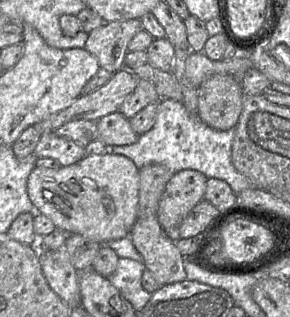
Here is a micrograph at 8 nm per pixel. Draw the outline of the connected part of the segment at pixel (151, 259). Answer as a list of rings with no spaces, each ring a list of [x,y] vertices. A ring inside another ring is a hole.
[[[156,215],[137,218],[130,239],[143,257],[143,263],[160,284],[172,284],[187,279],[184,257],[163,230]]]

